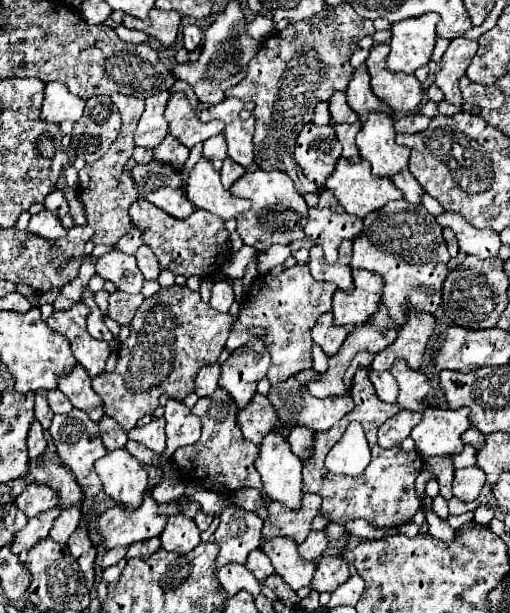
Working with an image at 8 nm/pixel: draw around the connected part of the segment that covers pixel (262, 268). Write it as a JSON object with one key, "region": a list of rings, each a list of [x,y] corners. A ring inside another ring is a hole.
{"region":[[[276,244],[276,246],[272,246],[272,248],[268,248],[268,250],[264,250],[264,252],[258,252],[258,272],[260,274],[268,274],[270,272],[270,268],[274,268],[274,266],[278,266],[278,264],[284,264],[284,260],[290,256],[290,248],[288,246],[280,246],[280,244]]]}

